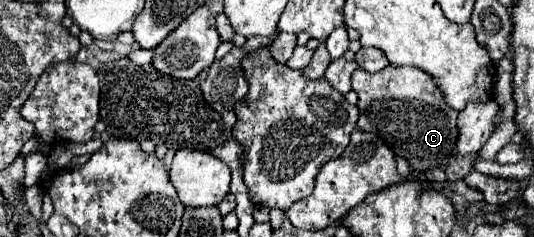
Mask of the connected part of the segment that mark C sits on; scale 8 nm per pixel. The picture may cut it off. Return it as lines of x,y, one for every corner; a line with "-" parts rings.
388,66
376,74
356,70
352,74
352,90
358,94
358,128
380,136
396,156
408,160
416,174
424,176
432,172
446,156
454,154
458,138
458,112
446,104
432,74
420,68
396,66

